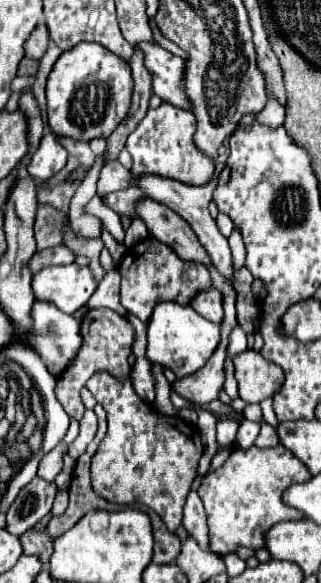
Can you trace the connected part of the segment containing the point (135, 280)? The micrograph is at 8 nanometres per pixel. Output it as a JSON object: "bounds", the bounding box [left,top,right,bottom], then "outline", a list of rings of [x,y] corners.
{"bounds":[118,236,212,324],"outline":[[[148,236],[142,242],[134,244],[118,264],[118,272],[122,276],[120,302],[130,314],[138,316],[144,324],[148,322],[158,302],[172,300],[178,304],[190,304],[190,300],[200,290],[208,290],[212,286],[210,272],[206,272],[206,268],[202,268],[200,264],[186,264],[178,258],[172,248],[166,248],[166,244],[154,240],[154,236]]]}

